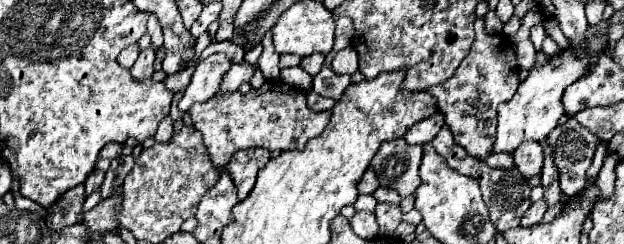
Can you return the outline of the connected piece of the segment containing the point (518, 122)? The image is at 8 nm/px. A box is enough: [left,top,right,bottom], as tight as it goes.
[492,34,608,154]

